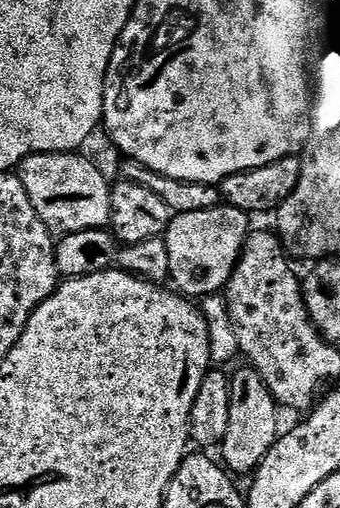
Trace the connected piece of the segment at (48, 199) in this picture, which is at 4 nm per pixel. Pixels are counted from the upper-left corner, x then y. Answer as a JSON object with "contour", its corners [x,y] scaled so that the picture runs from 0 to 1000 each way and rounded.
{"contour":[[[126,301],[118,305],[85,305],[65,315],[59,323],[59,350],[71,372],[82,380],[82,396],[94,396],[94,411],[106,411],[112,431],[129,435],[129,443],[144,447],[150,457],[218,461],[253,453],[282,453],[288,449],[309,449],[324,435],[324,372],[329,366],[326,354],[312,354],[312,344],[274,321],[265,313],[250,313],[241,301]]]}

